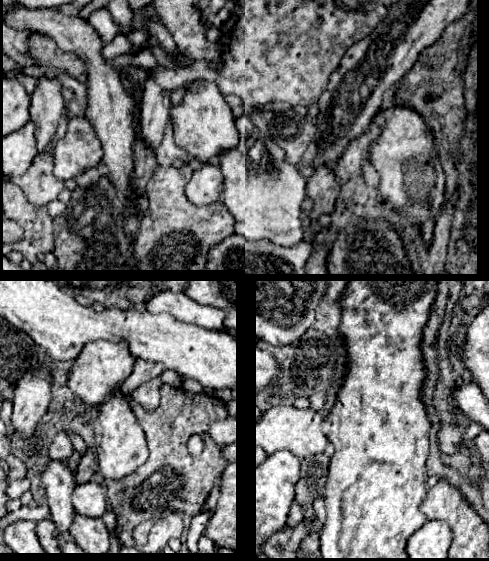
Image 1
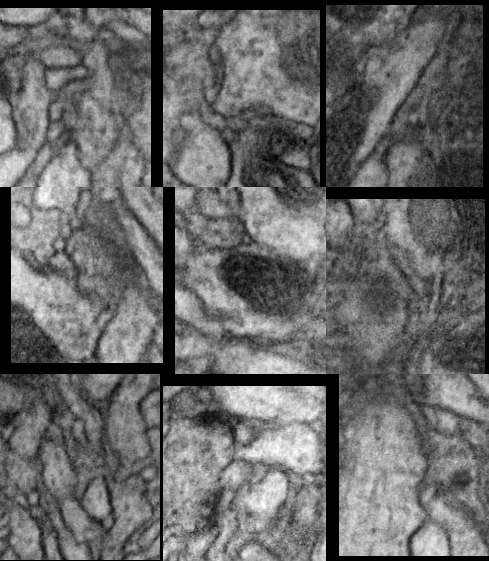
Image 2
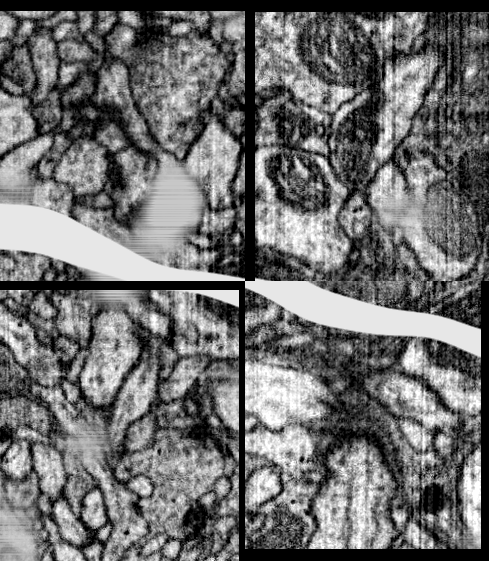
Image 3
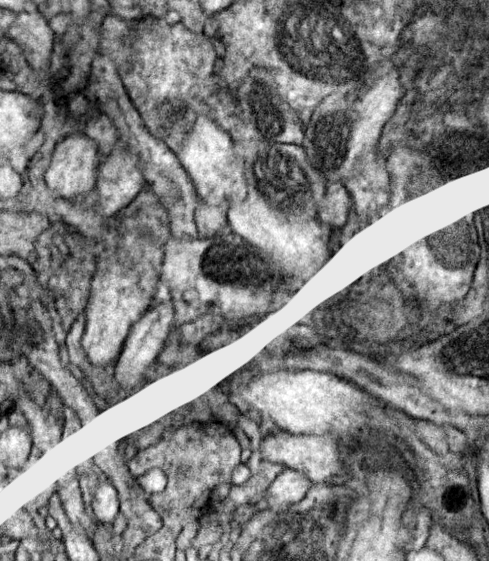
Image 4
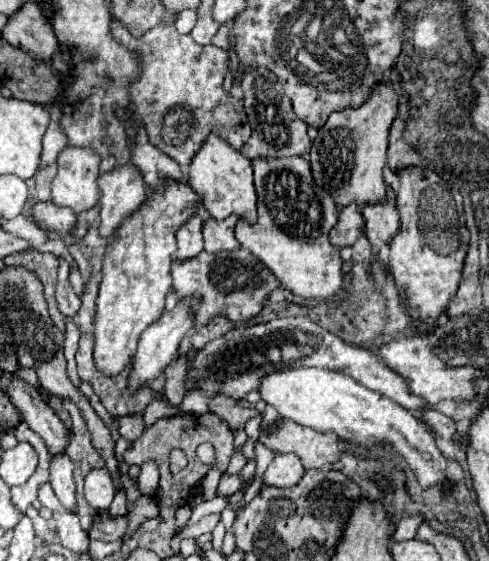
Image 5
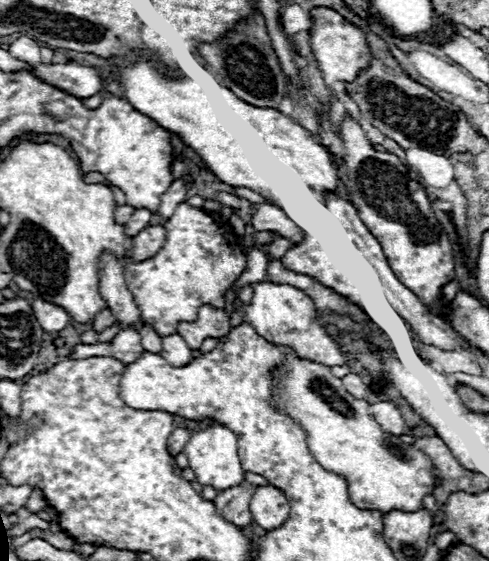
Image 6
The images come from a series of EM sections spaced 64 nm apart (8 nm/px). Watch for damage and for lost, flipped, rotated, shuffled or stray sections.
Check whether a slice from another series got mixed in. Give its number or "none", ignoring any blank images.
6

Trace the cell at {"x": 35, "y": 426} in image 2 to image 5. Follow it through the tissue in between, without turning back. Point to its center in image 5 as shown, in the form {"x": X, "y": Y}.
{"x": 17, "y": 465}

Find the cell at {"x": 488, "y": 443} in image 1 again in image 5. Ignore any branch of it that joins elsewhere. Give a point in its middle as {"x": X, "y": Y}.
{"x": 444, "y": 426}

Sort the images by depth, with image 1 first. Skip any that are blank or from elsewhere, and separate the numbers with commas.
1, 2, 3, 4, 5

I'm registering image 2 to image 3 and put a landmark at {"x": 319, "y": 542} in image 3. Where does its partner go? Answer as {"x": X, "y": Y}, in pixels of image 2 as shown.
{"x": 345, "y": 527}

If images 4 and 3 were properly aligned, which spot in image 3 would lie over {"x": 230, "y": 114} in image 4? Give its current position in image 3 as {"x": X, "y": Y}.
{"x": 240, "y": 123}

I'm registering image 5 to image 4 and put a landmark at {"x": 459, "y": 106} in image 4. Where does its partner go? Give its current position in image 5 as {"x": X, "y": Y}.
{"x": 463, "y": 112}

